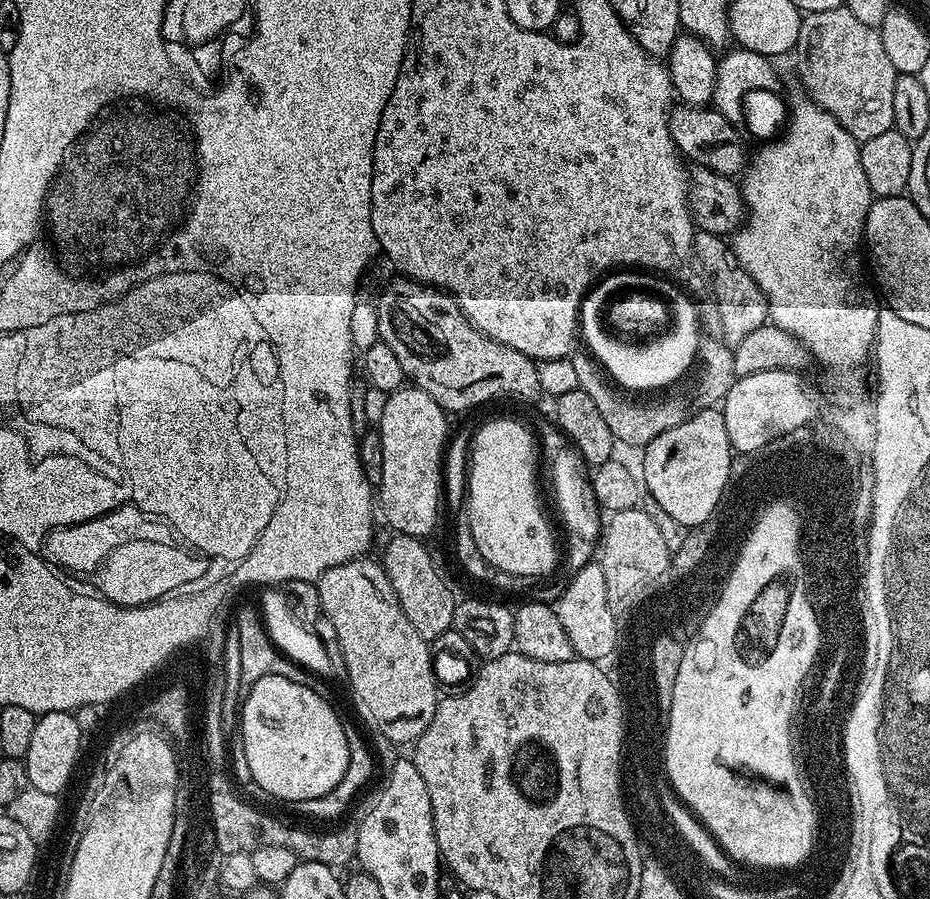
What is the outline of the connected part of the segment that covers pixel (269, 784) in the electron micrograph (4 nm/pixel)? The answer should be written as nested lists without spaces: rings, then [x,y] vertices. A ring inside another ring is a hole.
[[[288,674],[259,677],[252,688],[247,689],[238,712],[238,732],[245,740],[246,766],[251,782],[257,784],[268,796],[276,800],[313,800],[323,798],[342,782],[348,765],[348,737],[340,716],[328,705],[329,701],[306,685],[292,681]]]

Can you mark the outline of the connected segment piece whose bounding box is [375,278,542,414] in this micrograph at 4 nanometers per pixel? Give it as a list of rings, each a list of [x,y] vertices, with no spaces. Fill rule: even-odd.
[[[395,279],[381,290],[380,300],[375,301],[380,340],[390,346],[390,350],[394,350],[398,362],[402,362],[405,377],[415,387],[430,394],[430,398],[434,398],[434,402],[438,402],[445,413],[464,412],[467,408],[476,408],[479,404],[486,403],[487,400],[496,400],[499,396],[513,396],[516,400],[541,399],[537,361],[482,334],[464,316],[458,302],[447,292],[433,288],[430,284],[422,284],[419,280]]]

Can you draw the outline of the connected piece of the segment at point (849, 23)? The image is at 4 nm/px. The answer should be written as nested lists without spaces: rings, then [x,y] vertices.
[[[848,8],[807,13],[800,21],[795,56],[796,72],[804,83],[803,91],[822,106],[822,110],[829,112],[855,140],[863,142],[878,134],[886,134],[886,130],[894,127],[894,82],[898,73],[882,46],[879,31],[858,22]]]

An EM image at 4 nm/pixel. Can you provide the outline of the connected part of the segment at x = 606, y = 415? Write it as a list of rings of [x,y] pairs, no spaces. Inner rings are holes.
[[[704,336],[699,348],[696,349],[694,361],[694,372],[697,372],[697,376],[696,389],[693,390],[692,396],[696,399],[696,405],[692,405],[692,400],[688,396],[668,396],[665,400],[644,400],[648,398],[637,398],[635,395],[625,394],[619,387],[614,386],[613,381],[595,359],[587,351],[580,351],[571,357],[574,370],[578,374],[578,388],[586,390],[586,394],[594,398],[594,403],[598,405],[598,411],[602,413],[606,426],[610,426],[610,434],[613,438],[637,450],[647,448],[650,442],[654,442],[654,438],[658,438],[658,434],[666,430],[674,430],[674,426],[682,426],[682,422],[690,419],[698,409],[717,407],[724,401],[730,386],[738,378],[734,370],[733,349],[723,340]]]

